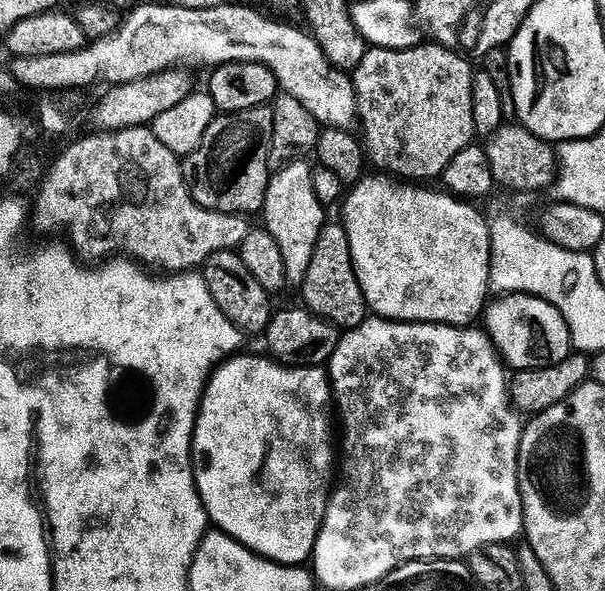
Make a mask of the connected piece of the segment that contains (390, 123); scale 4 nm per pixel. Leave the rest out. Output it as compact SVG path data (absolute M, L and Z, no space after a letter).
M419 44L407 50L367 49L364 60L360 60L358 67L352 71L354 95L358 101L358 122L360 126L366 129L366 138L364 137L365 149L368 151L372 162L372 157L374 157L376 165L383 166L386 170L391 170L391 172L386 172L402 180L418 180L414 178L441 179L444 168L448 168L448 164L452 164L452 156L456 156L456 152L460 152L466 146L471 145L476 138L474 133L474 117L472 116L472 88L474 87L475 67L470 67L469 64L471 65L471 63L467 61L459 51L447 50L446 47L437 44L426 45L427 44Z

